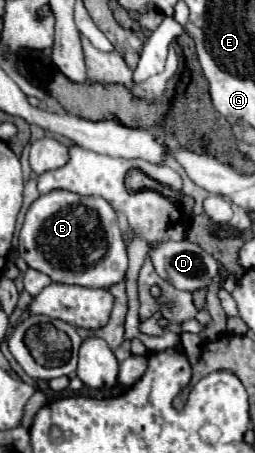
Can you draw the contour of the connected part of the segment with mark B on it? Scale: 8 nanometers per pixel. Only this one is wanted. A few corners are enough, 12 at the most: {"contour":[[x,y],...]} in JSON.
{"contour":[[61,189],[17,249],[55,283],[109,289],[127,249],[103,197]]}

